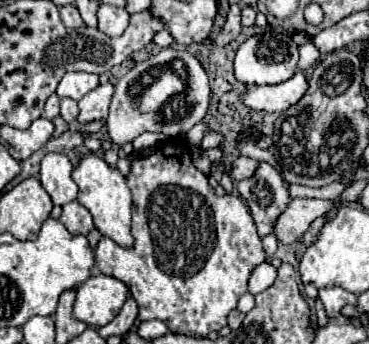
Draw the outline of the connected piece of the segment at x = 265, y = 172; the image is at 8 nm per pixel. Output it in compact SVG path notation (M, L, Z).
M260 163L254 177L238 183L238 191L250 207L250 213L258 227L258 235L266 237L274 233L278 215L282 215L282 211L290 203L288 187L278 171L268 163Z

